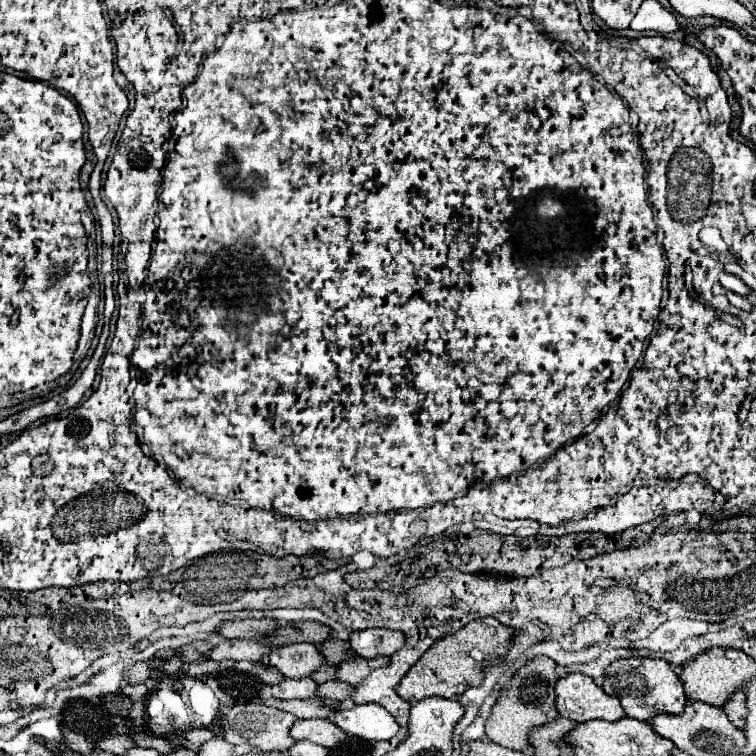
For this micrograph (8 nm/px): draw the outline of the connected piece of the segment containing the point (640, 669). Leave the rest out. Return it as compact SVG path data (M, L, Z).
M619 658L609 664L603 676L601 688L609 694L619 698L621 708L629 718L649 722L653 714L667 712L667 714L679 714L679 710L685 706L685 694L683 684L677 678L677 674L669 668L669 664L661 658Z

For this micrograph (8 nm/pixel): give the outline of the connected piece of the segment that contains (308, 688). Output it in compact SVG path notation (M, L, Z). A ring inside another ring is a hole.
M309 676L307 678L283 678L279 684L271 686L271 694L281 700L313 698L315 690L317 690L317 682L313 682Z

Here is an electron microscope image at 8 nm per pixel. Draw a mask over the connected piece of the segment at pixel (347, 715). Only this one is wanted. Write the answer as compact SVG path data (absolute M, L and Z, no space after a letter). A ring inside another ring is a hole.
M355 704L353 708L337 708L331 714L331 720L345 732L369 742L391 740L399 726L393 716L381 704Z

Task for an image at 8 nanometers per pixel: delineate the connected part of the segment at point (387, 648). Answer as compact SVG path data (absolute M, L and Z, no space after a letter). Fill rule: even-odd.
M367 628L357 630L349 636L351 650L361 658L375 658L375 656L391 656L403 646L403 632L391 628Z

